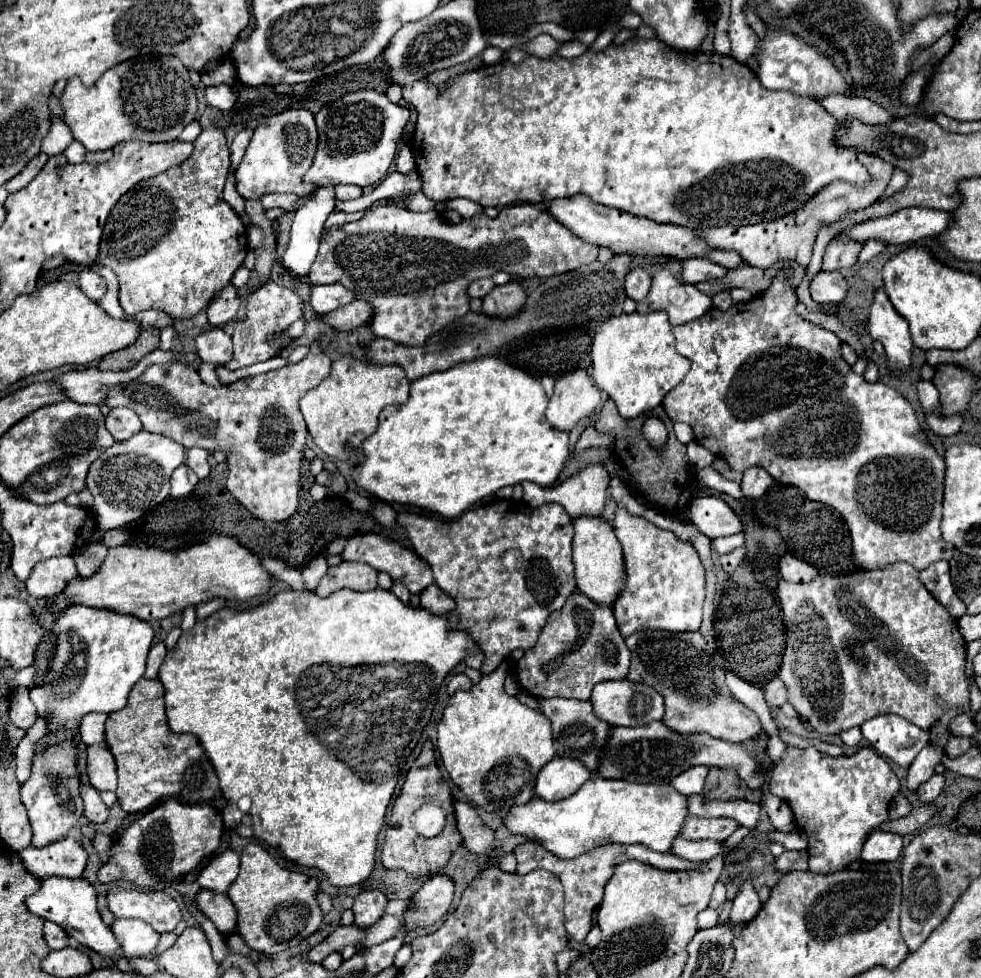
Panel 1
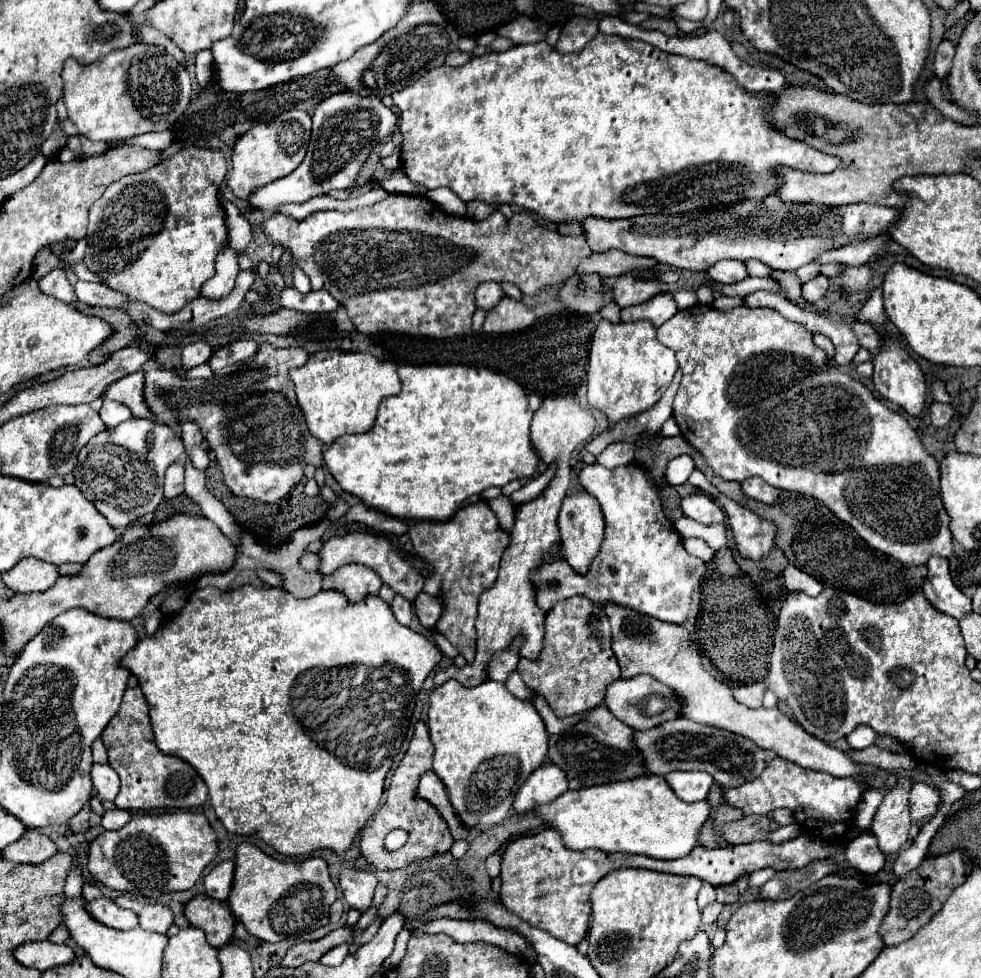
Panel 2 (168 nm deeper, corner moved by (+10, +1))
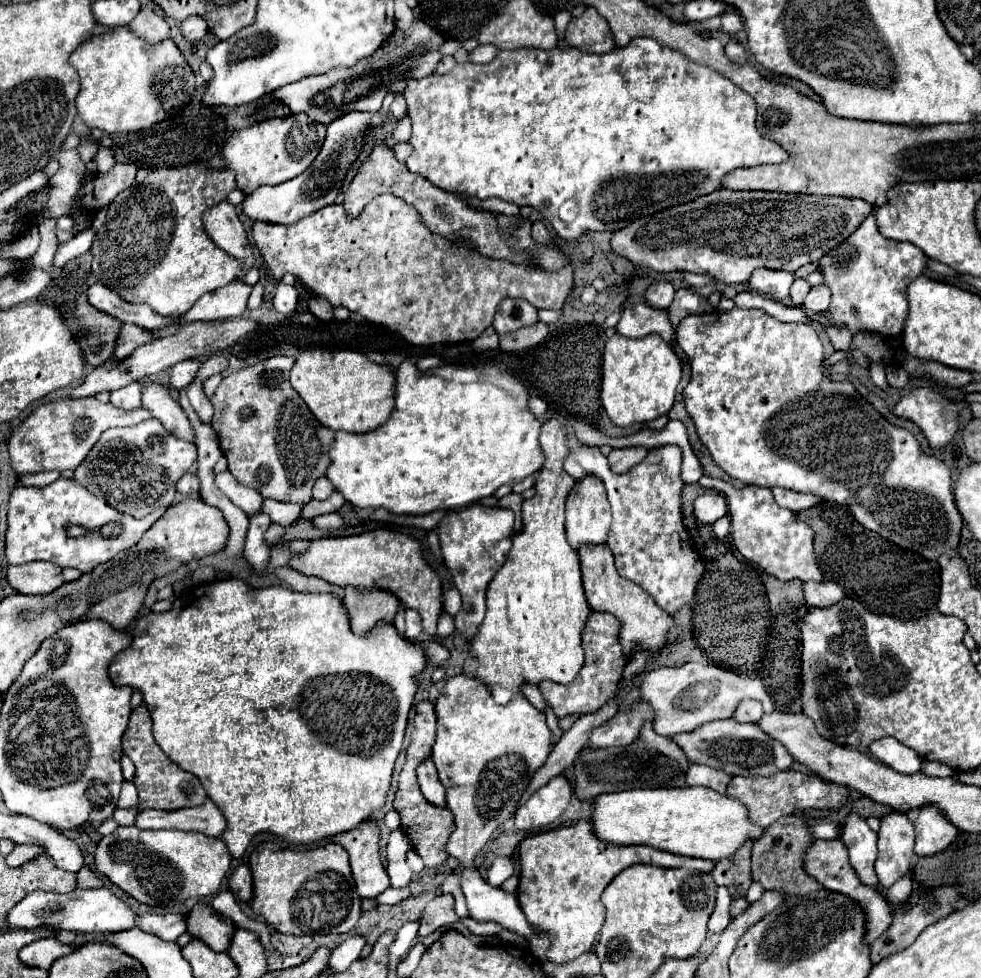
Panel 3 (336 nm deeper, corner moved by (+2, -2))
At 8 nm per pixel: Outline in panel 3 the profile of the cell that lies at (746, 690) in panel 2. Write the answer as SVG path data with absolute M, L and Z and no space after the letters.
M747 698L747 700L739 702L733 716L735 716L737 722L757 722L763 716L763 706L761 706L759 700Z

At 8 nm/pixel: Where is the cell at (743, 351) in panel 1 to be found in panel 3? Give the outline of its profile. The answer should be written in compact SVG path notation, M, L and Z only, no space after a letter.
M731 308L727 312L693 314L693 316L683 318L679 322L679 326L677 326L677 342L685 350L685 354L689 356L689 364L691 364L691 382L683 390L683 400L685 400L687 412L695 422L695 428L697 428L697 434L699 434L703 446L711 452L711 458L715 460L715 464L723 472L727 472L731 478L737 478L739 482L743 482L747 486L751 486L751 484L753 486L767 486L767 488L769 486L781 486L781 488L789 488L789 490L795 490L795 492L815 494L817 498L821 498L825 502L835 502L835 504L847 506L849 512L853 514L853 518L863 528L867 528L871 532L877 532L879 536L887 538L889 542L897 544L899 548L917 552L927 560L937 560L941 556L957 556L963 518L961 518L961 514L959 514L959 510L955 506L949 468L941 460L937 460L935 456L925 454L921 450L921 444L917 442L917 438L907 428L895 426L887 418L883 418L871 406L871 402L867 402L857 392L857 388L851 382L833 382L833 380L829 380L825 376L823 346L821 346L821 340L819 340L813 326L779 322L773 316L769 316L767 312L755 310L755 308L751 308L751 310Z

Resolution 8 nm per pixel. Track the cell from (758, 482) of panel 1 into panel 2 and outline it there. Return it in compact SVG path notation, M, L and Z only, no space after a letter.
M759 477L745 479L745 481L741 483L741 487L743 487L743 491L745 491L749 497L753 497L753 499L757 499L757 501L763 501L763 503L767 503L767 505L771 505L773 501L777 501L777 497L779 497L779 493L781 493L777 487L771 487L769 483L765 483L765 481L759 479Z

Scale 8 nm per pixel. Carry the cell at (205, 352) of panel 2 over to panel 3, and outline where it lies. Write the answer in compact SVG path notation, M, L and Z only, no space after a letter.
M183 360L183 362L175 364L171 370L171 386L175 386L177 390L187 386L195 378L199 366L201 366L199 360Z

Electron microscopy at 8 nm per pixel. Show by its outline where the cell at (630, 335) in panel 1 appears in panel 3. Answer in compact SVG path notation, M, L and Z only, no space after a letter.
M615 334L605 344L601 372L601 402L607 416L615 426L629 426L645 424L671 410L675 388L681 380L681 362L659 334L649 334L645 338Z

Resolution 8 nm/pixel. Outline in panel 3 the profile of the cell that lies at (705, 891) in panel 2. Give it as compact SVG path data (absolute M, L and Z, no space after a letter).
M717 888L717 900L715 900L715 910L709 916L709 930L711 932L721 932L727 928L727 924L731 922L729 916L729 904L731 904L731 896L727 892L727 888Z

